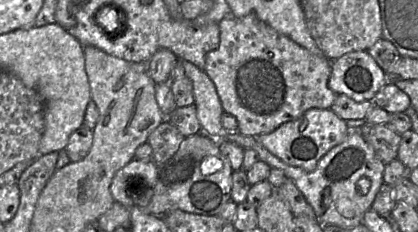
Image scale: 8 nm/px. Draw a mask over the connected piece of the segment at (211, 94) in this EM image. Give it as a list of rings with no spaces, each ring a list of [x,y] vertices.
[[[182,61],[182,64],[185,76],[192,83],[194,105],[201,124],[201,132],[213,140],[223,140],[224,129],[221,117],[224,111],[214,83],[204,70],[194,64],[188,61]]]

